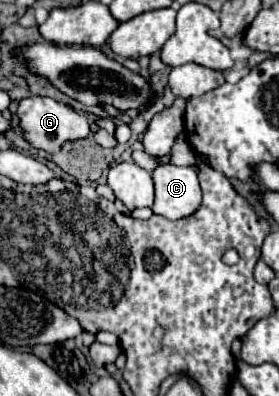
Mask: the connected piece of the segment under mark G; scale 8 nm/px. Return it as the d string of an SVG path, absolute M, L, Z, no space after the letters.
M32 95L20 101L18 111L16 111L20 129L24 133L24 139L42 151L48 153L58 153L62 149L62 145L70 139L84 139L90 135L90 123L86 117L78 115L76 111L72 111L70 106L64 105L52 99L52 97L40 97L40 95Z

